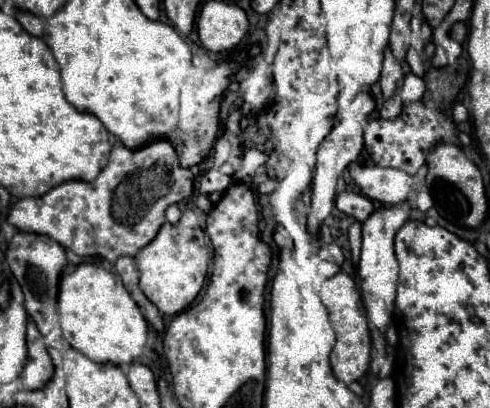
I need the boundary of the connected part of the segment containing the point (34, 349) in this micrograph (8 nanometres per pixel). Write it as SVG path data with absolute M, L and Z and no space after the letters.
M33 321L27 323L27 361L19 375L19 383L25 389L37 389L45 385L53 375L53 363L45 345L41 345L39 329Z

